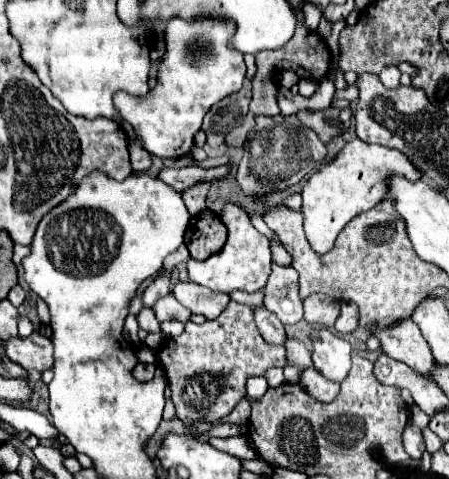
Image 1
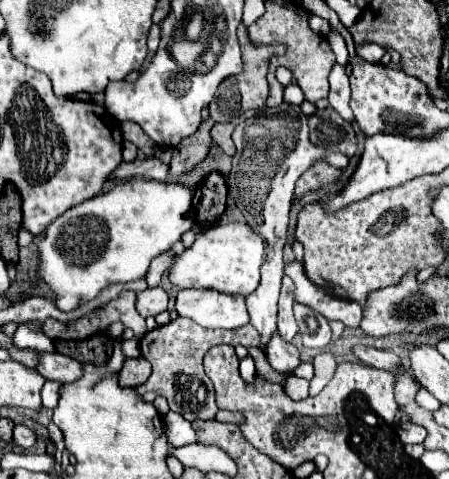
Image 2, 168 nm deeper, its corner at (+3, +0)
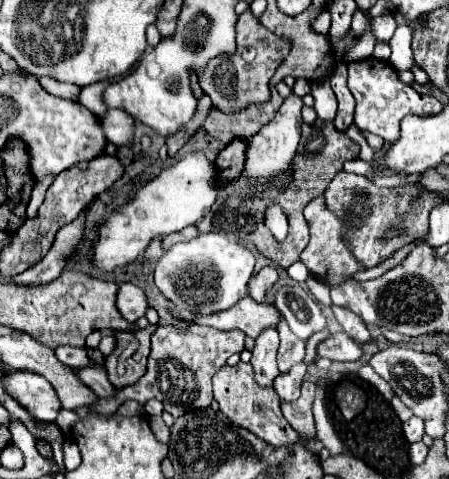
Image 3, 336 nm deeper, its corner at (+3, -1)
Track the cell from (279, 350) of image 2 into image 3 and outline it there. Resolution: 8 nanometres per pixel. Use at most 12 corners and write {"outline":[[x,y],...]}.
{"outline":[[306,364],[276,378],[274,390],[282,402],[300,398]]}

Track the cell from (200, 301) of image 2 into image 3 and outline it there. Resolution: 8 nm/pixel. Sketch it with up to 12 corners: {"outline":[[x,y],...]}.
{"outline":[[244,296],[228,310],[194,316],[216,330],[242,330],[256,338],[278,328],[272,304]]}

